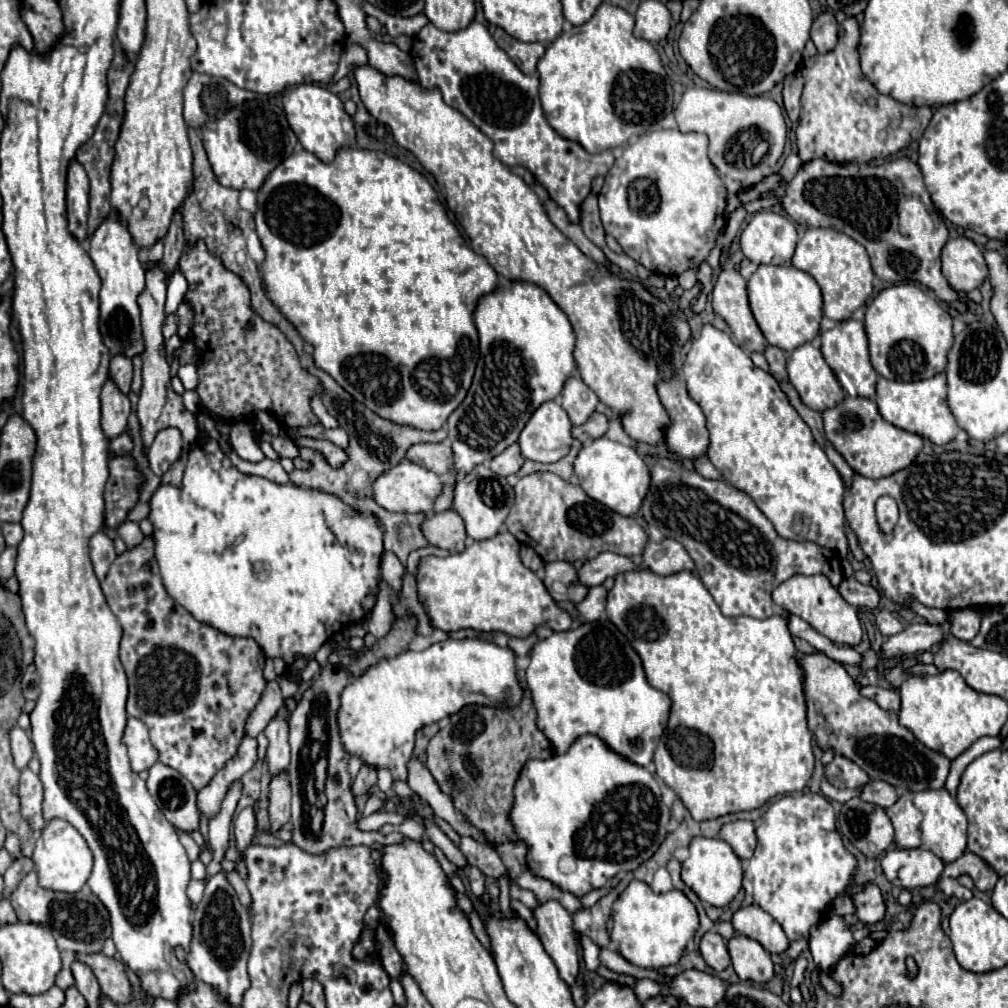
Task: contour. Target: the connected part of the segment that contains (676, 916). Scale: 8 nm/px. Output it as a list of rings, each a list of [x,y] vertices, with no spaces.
[[[633,880],[625,892],[615,900],[613,904],[615,916],[613,916],[613,930],[611,930],[611,940],[619,942],[619,952],[635,966],[641,968],[665,968],[671,964],[677,964],[679,958],[683,956],[689,940],[695,936],[697,928],[699,928],[699,914],[695,904],[679,890],[671,890],[665,894],[657,894],[651,890],[649,884]]]

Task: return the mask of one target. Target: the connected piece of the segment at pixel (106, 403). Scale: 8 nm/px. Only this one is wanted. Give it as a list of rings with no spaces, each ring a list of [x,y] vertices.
[[[107,378],[101,388],[101,426],[109,440],[119,436],[119,432],[127,428],[129,412],[129,398],[117,388],[117,384],[111,378]]]

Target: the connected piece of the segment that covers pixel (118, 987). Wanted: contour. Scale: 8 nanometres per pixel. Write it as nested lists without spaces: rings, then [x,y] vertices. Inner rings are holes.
[[[101,952],[91,954],[91,956],[77,956],[79,960],[83,960],[85,964],[89,964],[99,980],[101,992],[111,998],[117,1004],[127,1004],[133,1000],[133,990],[131,990],[131,982],[125,974],[125,966],[123,962],[109,958]]]

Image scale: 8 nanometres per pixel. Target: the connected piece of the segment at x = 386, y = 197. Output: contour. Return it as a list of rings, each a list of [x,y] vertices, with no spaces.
[[[341,148],[333,162],[325,164],[317,156],[307,150],[299,150],[291,154],[283,164],[279,164],[259,188],[259,210],[255,212],[255,226],[265,248],[265,260],[261,264],[265,290],[269,300],[285,314],[285,318],[297,328],[299,336],[313,344],[315,352],[315,366],[325,370],[339,386],[343,386],[355,400],[371,408],[385,420],[391,420],[401,426],[411,426],[419,430],[439,430],[449,414],[463,402],[473,372],[479,358],[479,338],[477,328],[473,322],[473,312],[481,296],[499,288],[499,278],[493,266],[479,254],[475,254],[463,236],[459,234],[457,226],[449,220],[443,204],[437,198],[437,192],[427,182],[427,178],[415,172],[405,162],[385,154],[385,152],[371,152],[359,148]]]

